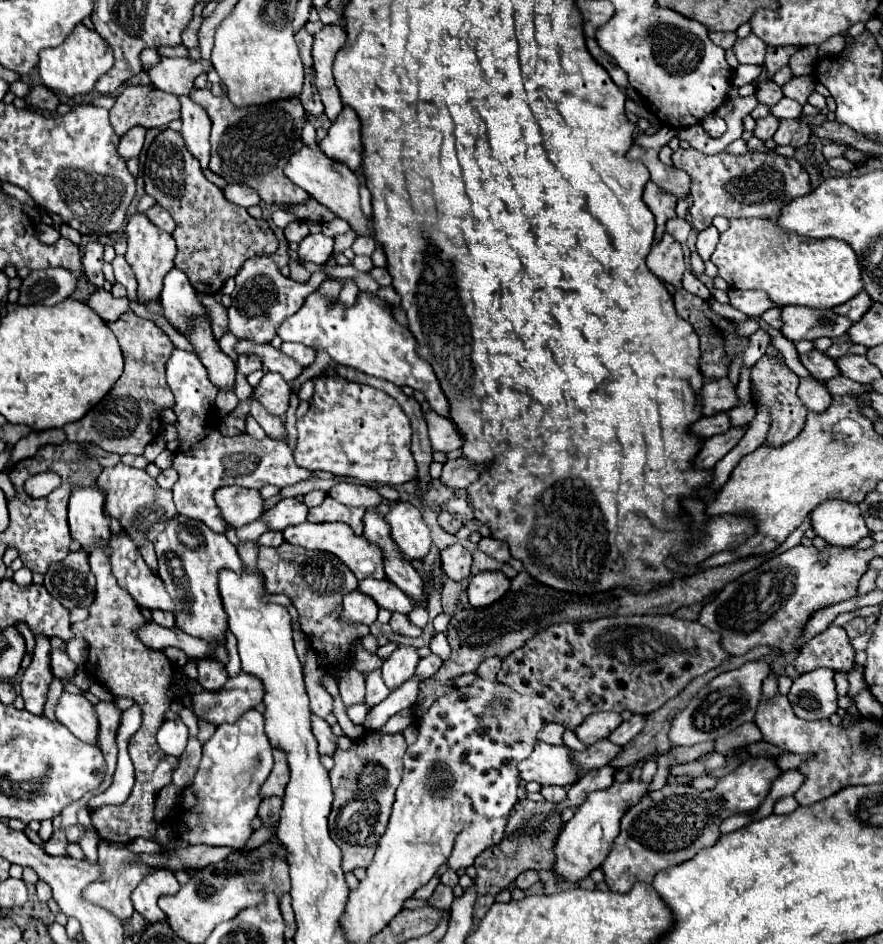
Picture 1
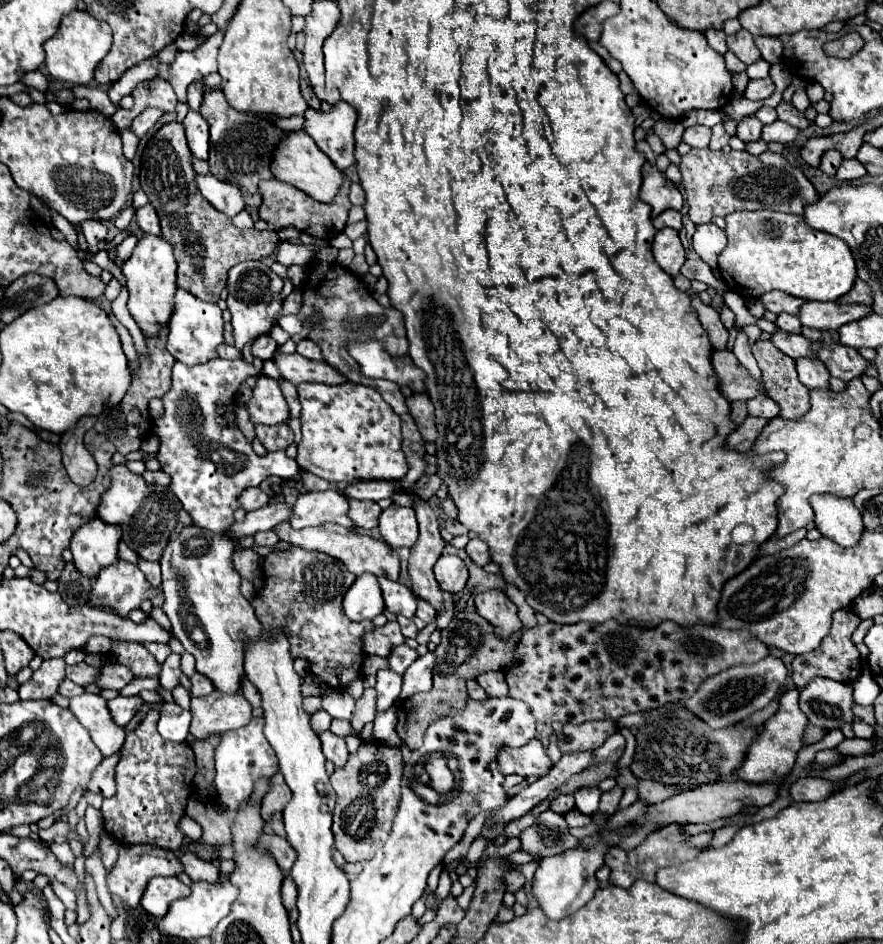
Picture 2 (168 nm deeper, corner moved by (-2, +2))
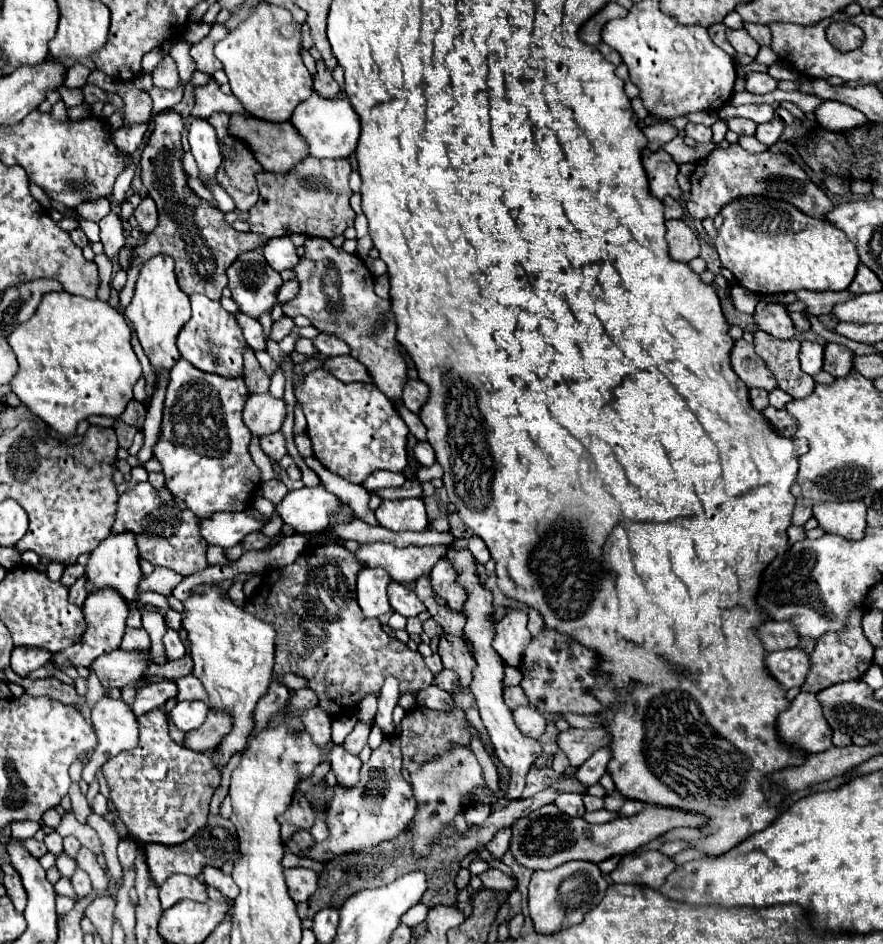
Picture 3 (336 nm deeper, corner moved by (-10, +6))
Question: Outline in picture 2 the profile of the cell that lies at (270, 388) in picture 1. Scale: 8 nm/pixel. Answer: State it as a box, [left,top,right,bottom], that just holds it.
[246,374,290,424]

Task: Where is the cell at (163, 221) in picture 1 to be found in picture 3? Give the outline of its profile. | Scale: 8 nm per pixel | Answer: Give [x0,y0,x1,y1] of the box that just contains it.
[134,196,158,232]

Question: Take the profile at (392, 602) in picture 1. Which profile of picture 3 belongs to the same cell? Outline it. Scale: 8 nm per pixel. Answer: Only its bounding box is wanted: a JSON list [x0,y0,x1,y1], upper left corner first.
[388,582,426,618]

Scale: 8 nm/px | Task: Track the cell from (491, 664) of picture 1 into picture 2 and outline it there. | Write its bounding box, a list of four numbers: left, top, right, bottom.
[476,670,508,696]

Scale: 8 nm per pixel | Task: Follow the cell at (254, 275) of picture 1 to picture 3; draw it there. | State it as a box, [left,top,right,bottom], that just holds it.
[226,250,282,318]

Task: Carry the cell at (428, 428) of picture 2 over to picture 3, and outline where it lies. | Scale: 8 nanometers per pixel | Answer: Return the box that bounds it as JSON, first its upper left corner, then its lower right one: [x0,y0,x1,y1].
[402,380,428,414]

